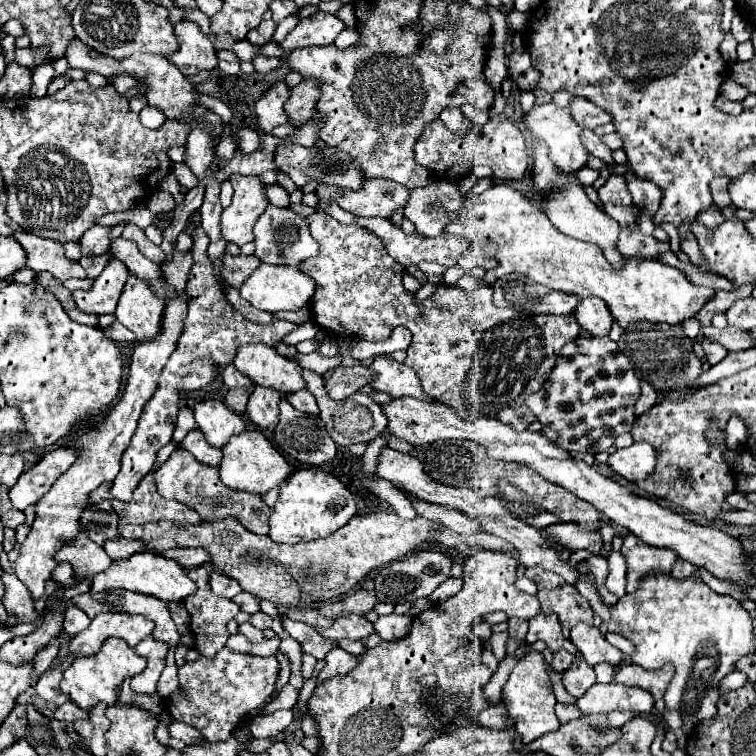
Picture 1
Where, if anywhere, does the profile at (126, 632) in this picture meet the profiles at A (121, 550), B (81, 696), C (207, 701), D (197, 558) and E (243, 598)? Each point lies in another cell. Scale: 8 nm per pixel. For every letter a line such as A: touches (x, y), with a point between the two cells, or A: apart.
A: apart
B: touches (102, 645)
C: apart
D: apart
E: apart

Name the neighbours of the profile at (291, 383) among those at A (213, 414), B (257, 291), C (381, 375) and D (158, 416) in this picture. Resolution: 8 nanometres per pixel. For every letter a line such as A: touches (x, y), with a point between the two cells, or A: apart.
A: apart
B: apart
C: apart
D: touches (250, 342)

